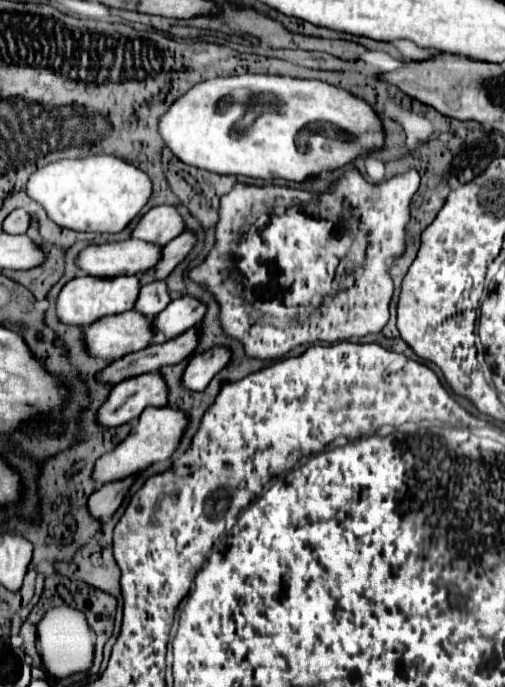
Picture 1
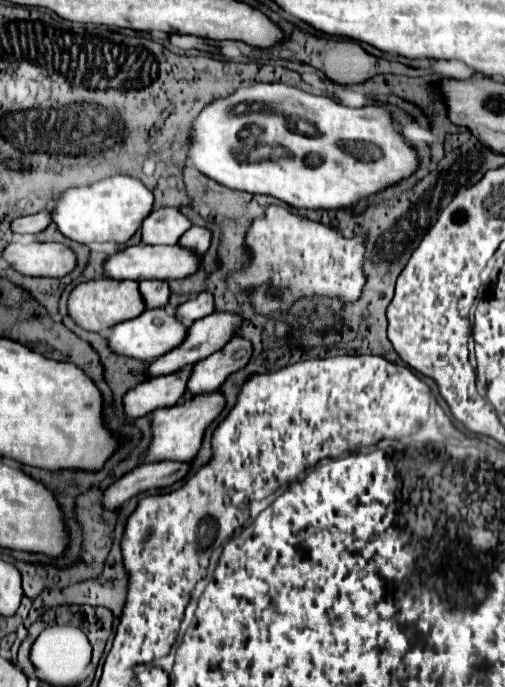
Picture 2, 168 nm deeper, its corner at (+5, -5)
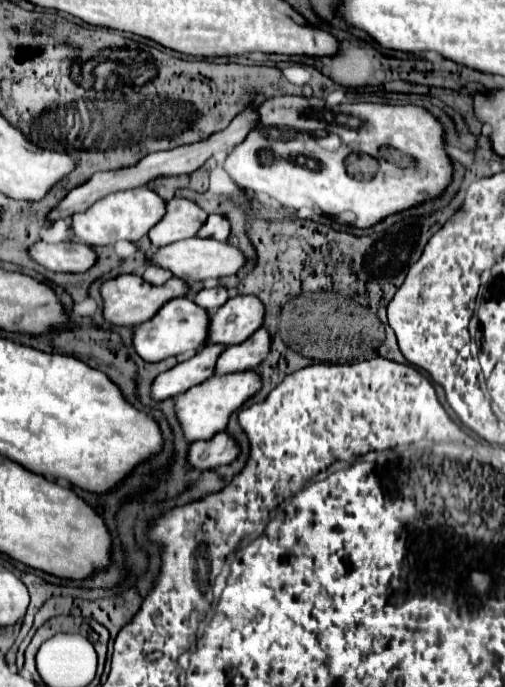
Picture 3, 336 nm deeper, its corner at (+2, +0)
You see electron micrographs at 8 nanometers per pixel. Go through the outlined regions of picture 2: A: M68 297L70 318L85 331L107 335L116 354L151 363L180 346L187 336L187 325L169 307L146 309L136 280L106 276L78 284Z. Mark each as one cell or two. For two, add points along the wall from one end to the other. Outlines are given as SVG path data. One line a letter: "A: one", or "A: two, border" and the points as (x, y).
A: two, border (145, 309), (131, 319), (126, 319), (113, 325), (108, 334)

